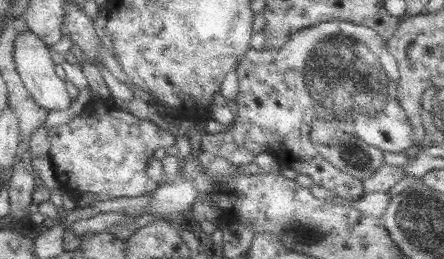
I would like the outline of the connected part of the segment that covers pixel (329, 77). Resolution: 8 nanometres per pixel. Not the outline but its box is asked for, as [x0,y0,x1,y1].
[202,20,416,202]

